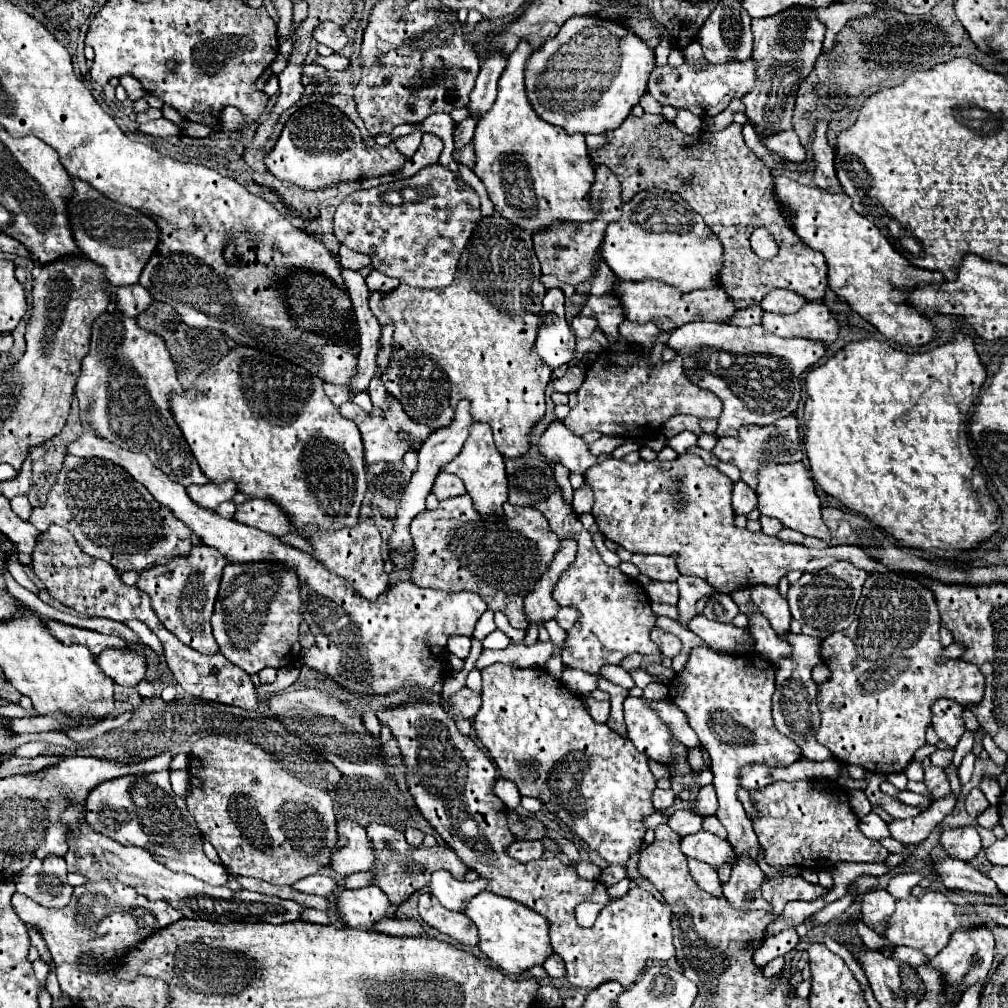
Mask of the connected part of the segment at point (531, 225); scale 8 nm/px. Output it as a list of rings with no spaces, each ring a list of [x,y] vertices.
[[[521,40],[509,54],[499,78],[497,100],[477,122],[473,136],[477,154],[473,172],[487,186],[497,212],[529,232],[547,228],[555,220],[589,222],[595,218],[587,200],[595,170],[587,154],[585,136],[567,134],[563,128],[545,122],[527,98],[525,64],[533,52],[535,48]]]

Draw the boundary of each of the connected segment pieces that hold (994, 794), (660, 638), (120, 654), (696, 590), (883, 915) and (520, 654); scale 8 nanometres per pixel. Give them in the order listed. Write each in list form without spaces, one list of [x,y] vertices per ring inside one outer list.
[[[983,778],[983,782],[979,784],[979,788],[983,790],[983,794],[989,800],[989,804],[997,804],[999,802],[1001,788],[999,788],[999,784],[997,784],[995,778]]]
[[[661,628],[651,630],[651,640],[661,648],[663,656],[667,656],[667,658],[675,658],[681,652],[681,640],[675,634],[665,632]]]
[[[139,646],[107,648],[97,656],[101,670],[121,686],[137,686],[145,678],[147,658]]]
[[[679,576],[677,584],[679,584],[679,604],[677,604],[679,618],[677,618],[677,622],[683,628],[687,628],[689,620],[697,616],[695,602],[699,598],[703,598],[705,594],[715,594],[717,588],[713,588],[705,580],[699,580],[699,578],[693,578],[693,576]]]
[[[869,890],[861,898],[861,912],[863,922],[867,922],[869,928],[883,934],[883,924],[887,922],[887,916],[895,910],[895,898],[887,890]]]
[[[553,640],[535,642],[531,646],[511,642],[503,650],[483,650],[477,660],[477,668],[483,670],[485,666],[491,666],[495,662],[521,666],[521,668],[545,668],[547,660],[553,656],[553,650],[555,650]]]

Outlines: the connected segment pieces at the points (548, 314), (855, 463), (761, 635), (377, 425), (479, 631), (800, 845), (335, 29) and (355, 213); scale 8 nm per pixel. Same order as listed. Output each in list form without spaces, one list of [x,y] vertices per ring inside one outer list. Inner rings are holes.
[[[559,288],[547,290],[543,308],[539,312],[539,332],[533,350],[551,370],[575,358],[575,336],[565,322],[563,292]]]
[[[957,332],[953,336],[953,340],[941,344],[937,348],[927,350],[927,352],[917,352],[917,354],[895,350],[895,348],[885,346],[883,342],[875,340],[875,338],[865,338],[865,340],[855,340],[855,342],[845,344],[839,352],[835,352],[831,358],[827,358],[827,362],[823,366],[813,368],[805,376],[807,400],[805,400],[805,416],[803,416],[803,440],[805,440],[805,450],[807,450],[807,458],[809,458],[809,472],[811,472],[813,480],[827,494],[837,498],[843,506],[847,506],[849,510],[853,510],[861,516],[867,516],[877,526],[885,528],[903,546],[931,550],[939,558],[953,558],[961,550],[975,548],[977,542],[987,540],[1001,526],[1001,510],[999,510],[997,502],[987,492],[983,473],[976,466],[977,459],[971,453],[967,441],[968,425],[965,425],[967,414],[969,414],[969,408],[973,406],[983,382],[985,382],[985,368],[979,362],[979,356],[975,352],[975,342],[971,336],[961,334],[961,332]]]
[[[753,608],[751,610],[751,634],[755,638],[755,652],[759,656],[763,656],[763,660],[775,664],[779,658],[783,660],[785,656],[793,658],[793,648],[789,642],[785,642],[783,638],[779,638],[771,624],[767,622],[767,618],[757,610]]]
[[[387,394],[387,402],[389,402],[389,408],[387,410],[381,410],[381,408],[373,408],[373,412],[365,412],[363,408],[351,404],[351,402],[345,402],[339,406],[339,412],[347,418],[351,418],[361,436],[363,436],[363,446],[365,446],[365,462],[367,464],[375,464],[375,462],[389,462],[389,464],[395,464],[399,462],[405,452],[409,450],[419,450],[421,444],[427,440],[427,436],[431,434],[431,428],[425,426],[425,424],[419,424],[419,422],[413,422],[407,412],[403,410],[401,402]]]
[[[487,610],[487,612],[483,612],[483,616],[479,618],[479,624],[475,626],[473,638],[475,638],[477,642],[483,642],[483,638],[489,636],[495,628],[497,628],[497,626],[495,626],[495,622],[493,622],[493,612]]]
[[[809,780],[809,782],[775,782],[761,790],[751,790],[751,800],[759,810],[757,820],[753,822],[759,844],[765,848],[765,860],[771,866],[791,864],[791,866],[813,866],[819,860],[831,862],[883,862],[889,852],[879,842],[869,840],[859,830],[859,818],[849,804],[849,792],[837,782]]]
[[[323,22],[323,24],[319,24],[319,28],[313,30],[313,40],[329,46],[329,48],[335,50],[335,52],[339,52],[339,50],[349,42],[349,38],[347,38],[347,34],[343,32],[343,28],[337,26],[337,24],[333,24],[333,22]]]
[[[431,164],[411,178],[395,180],[371,190],[357,190],[349,194],[335,212],[333,234],[339,240],[339,244],[345,244],[351,250],[367,254],[373,260],[373,268],[379,270],[381,274],[397,278],[401,284],[407,284],[407,286],[441,288],[451,284],[453,274],[457,270],[459,256],[479,218],[481,218],[479,196],[475,194],[475,190],[467,186],[457,174],[449,172],[445,166]],[[405,188],[409,188],[415,194],[415,198],[405,198],[397,206],[385,202],[383,196],[387,192],[403,192]]]

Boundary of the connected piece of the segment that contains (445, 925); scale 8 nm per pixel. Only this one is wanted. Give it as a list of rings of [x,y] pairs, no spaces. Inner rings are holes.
[[[431,894],[419,896],[419,914],[427,926],[437,928],[439,932],[445,932],[457,942],[471,944],[471,946],[477,944],[475,924],[471,924],[471,920],[465,914],[451,912],[445,906],[441,906],[439,900],[435,900],[435,896]]]

